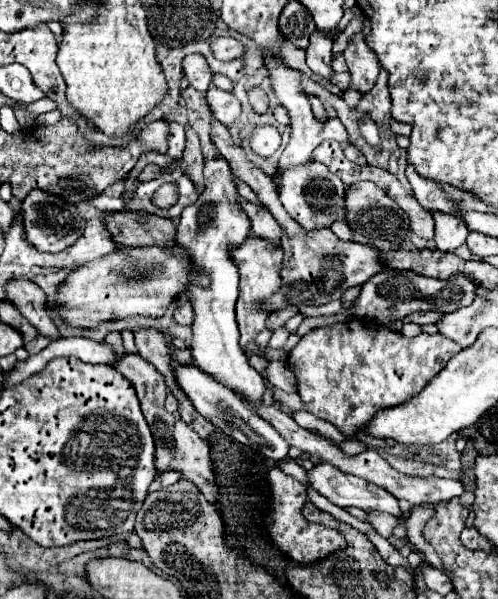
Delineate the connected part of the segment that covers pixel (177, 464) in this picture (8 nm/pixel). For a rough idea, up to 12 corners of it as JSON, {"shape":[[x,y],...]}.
{"shape":[[138,354],[116,370],[132,382],[156,442],[156,470],[180,472],[218,502],[210,446],[164,410],[166,386]]}

